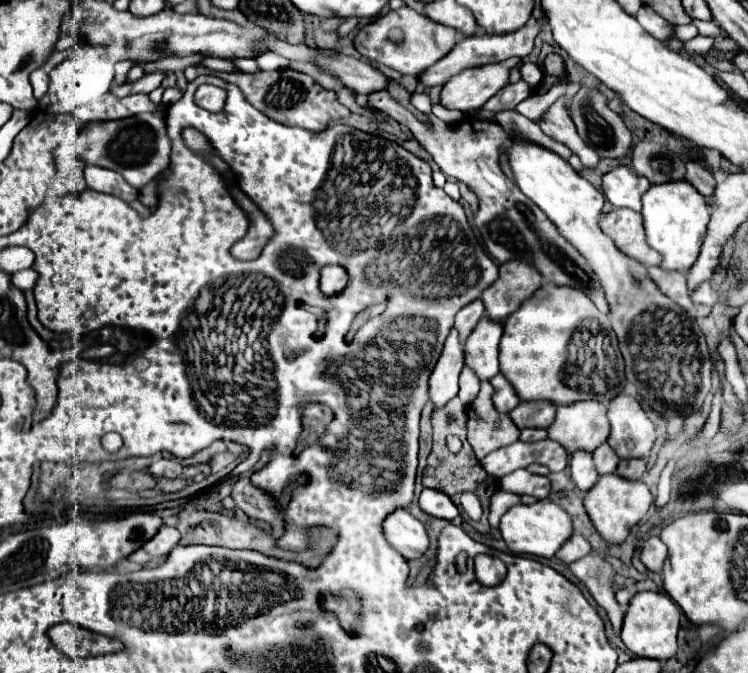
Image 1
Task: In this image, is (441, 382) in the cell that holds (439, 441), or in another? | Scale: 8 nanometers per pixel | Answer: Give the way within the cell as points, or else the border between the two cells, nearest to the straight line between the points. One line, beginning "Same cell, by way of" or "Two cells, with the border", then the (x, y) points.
Two cells, with the border (435, 408), (443, 407), (444, 405), (446, 405), (446, 403), (448, 403), (448, 401), (451, 401), (455, 396), (457, 396)

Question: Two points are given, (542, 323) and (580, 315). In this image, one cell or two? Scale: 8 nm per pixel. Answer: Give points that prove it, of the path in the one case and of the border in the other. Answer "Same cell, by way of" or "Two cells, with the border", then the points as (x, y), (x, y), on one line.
Same cell, by way of (561, 319)

